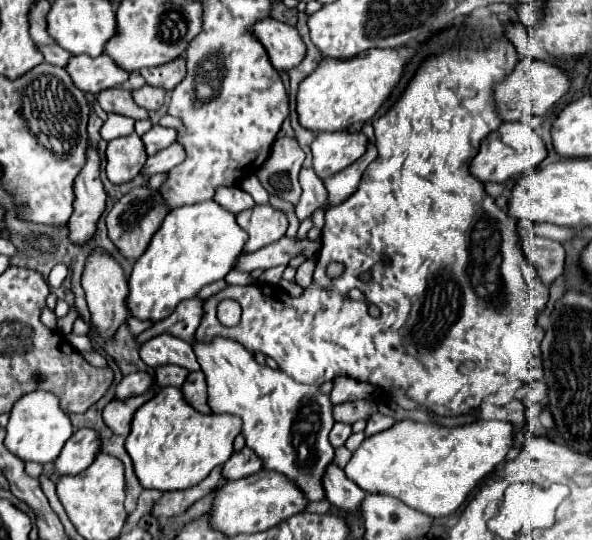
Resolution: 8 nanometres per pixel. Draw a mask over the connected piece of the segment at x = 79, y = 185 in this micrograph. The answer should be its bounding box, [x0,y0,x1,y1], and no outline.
[69,145,107,245]

